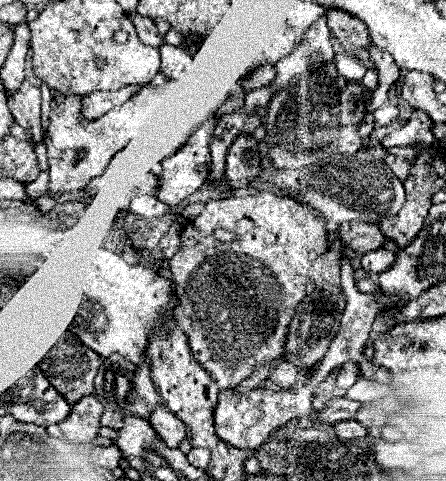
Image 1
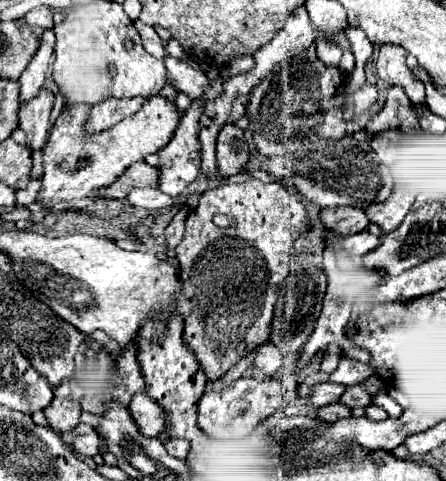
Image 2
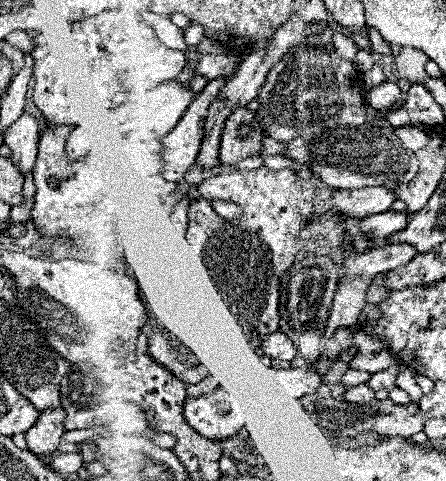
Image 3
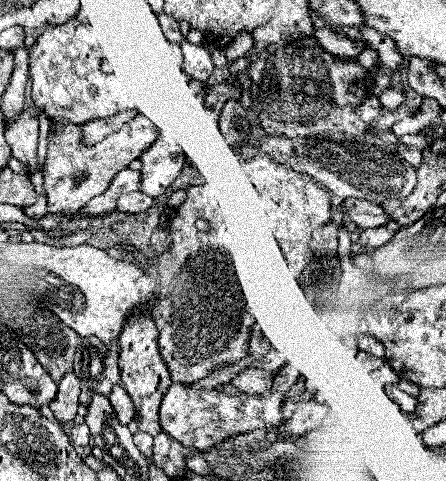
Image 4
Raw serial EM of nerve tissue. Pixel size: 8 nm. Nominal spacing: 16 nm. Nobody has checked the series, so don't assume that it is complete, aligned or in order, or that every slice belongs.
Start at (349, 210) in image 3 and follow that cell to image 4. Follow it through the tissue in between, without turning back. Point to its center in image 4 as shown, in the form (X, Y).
(368, 216)

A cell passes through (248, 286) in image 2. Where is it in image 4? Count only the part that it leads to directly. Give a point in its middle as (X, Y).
(208, 293)

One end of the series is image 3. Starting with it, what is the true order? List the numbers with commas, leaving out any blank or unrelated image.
3, 2, 1, 4

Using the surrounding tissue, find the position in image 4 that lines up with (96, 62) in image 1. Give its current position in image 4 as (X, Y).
(90, 91)

